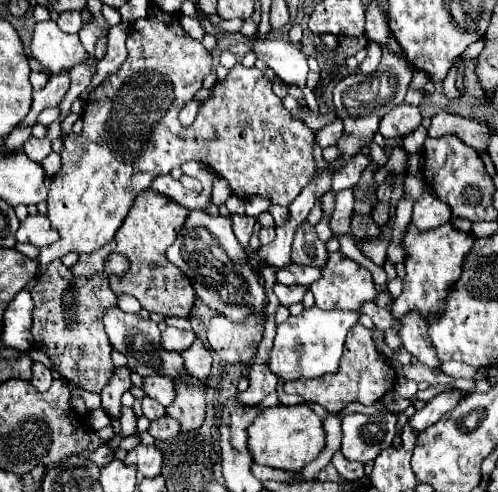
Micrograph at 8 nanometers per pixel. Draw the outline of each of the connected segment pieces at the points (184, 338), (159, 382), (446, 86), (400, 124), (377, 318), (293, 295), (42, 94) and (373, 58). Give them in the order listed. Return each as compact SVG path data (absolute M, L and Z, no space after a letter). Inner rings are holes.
M167 327L163 331L163 339L161 339L165 349L169 349L169 351L173 349L179 353L185 351L185 347L189 347L193 341L195 341L195 333L191 329L185 331L185 329L177 329L177 327Z
M149 375L143 377L143 389L149 397L157 399L161 405L169 407L175 401L175 389L173 389L173 381L165 379L163 375Z
M459 60L452 66L447 77L443 81L443 90L449 100L454 100L460 96L460 93L455 86L458 67Z
M397 105L389 115L385 115L379 123L379 133L385 139L401 139L407 133L411 133L415 127L421 125L421 113L413 105Z
M369 303L369 307L365 307L365 313L373 319L373 323L375 323L377 329L381 329L381 331L387 331L387 329L401 331L401 321L397 321L397 319L391 315L391 311L381 309L381 307Z
M277 283L273 291L279 297L281 305L291 307L293 303L299 303L303 299L303 295L305 295L307 289L305 287L297 287L297 285L281 285L281 283Z
M63 71L63 73L59 73L59 75L49 77L45 89L33 93L31 111L29 111L29 115L25 117L25 121L23 121L21 125L23 125L23 127L33 127L33 125L37 125L39 113L41 113L43 109L47 109L47 107L59 107L59 103L61 103L61 99L63 99L63 95L67 93L67 89L69 89L69 71Z
M371 41L371 43L367 45L367 57L365 57L365 61L361 63L361 67L359 67L361 73L365 73L365 75L373 73L373 71L377 69L379 61L381 61L381 47Z

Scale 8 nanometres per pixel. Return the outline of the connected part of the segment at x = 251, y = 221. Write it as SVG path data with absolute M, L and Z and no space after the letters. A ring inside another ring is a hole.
M233 215L231 221L233 221L233 231L235 231L239 243L241 243L243 247L247 247L257 219L255 219L255 217L249 217L249 215Z

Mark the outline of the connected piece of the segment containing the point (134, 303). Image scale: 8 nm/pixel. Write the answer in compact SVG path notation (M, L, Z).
M119 295L119 307L125 311L125 313L139 313L141 305L135 297L129 297L129 295Z

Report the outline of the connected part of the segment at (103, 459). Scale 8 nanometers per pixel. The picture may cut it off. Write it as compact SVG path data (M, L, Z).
M103 443L95 453L91 453L91 455L89 455L89 459L93 459L99 467L103 467L103 465L107 465L109 461L113 461L113 459L115 459L115 449L113 449L113 447L109 447L107 443Z

